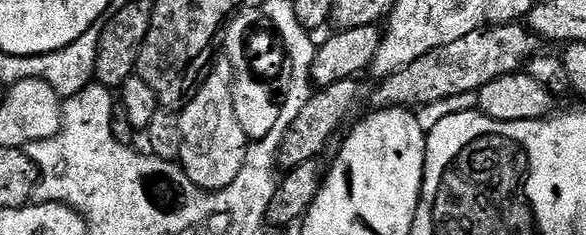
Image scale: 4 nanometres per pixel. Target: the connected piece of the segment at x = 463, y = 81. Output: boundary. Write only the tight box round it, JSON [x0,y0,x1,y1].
[371,23,540,110]

